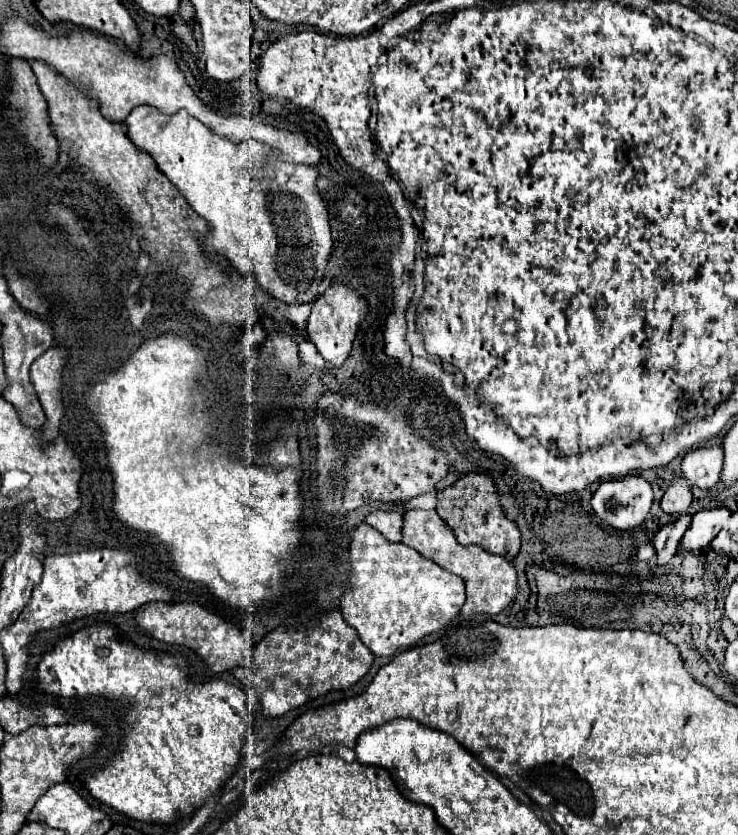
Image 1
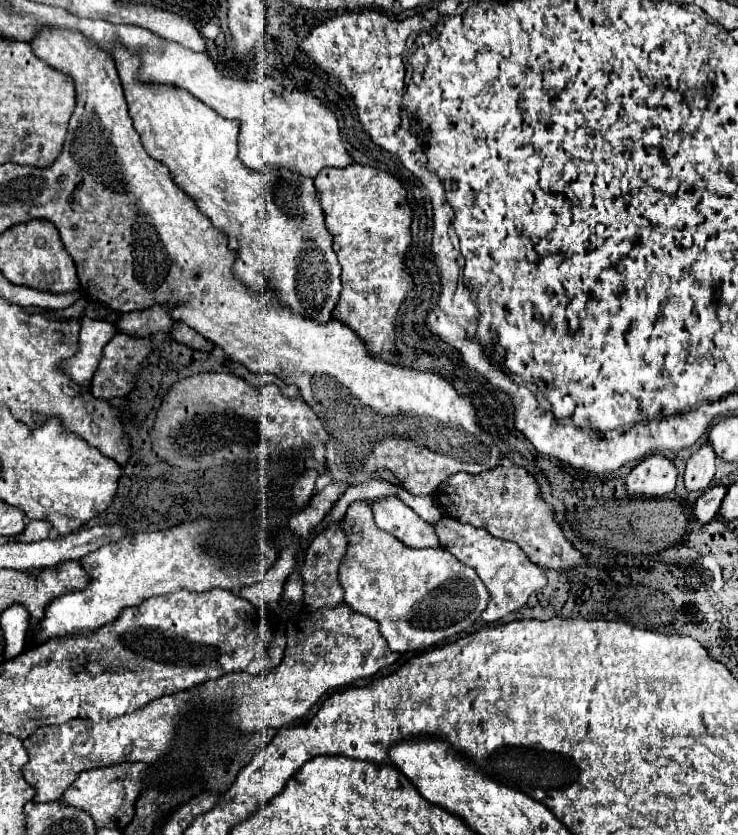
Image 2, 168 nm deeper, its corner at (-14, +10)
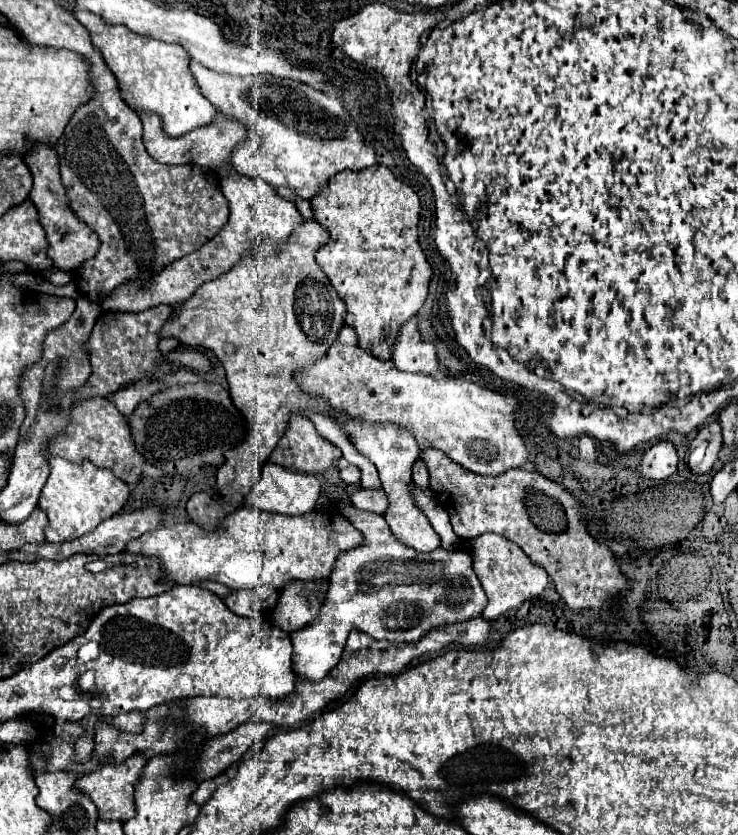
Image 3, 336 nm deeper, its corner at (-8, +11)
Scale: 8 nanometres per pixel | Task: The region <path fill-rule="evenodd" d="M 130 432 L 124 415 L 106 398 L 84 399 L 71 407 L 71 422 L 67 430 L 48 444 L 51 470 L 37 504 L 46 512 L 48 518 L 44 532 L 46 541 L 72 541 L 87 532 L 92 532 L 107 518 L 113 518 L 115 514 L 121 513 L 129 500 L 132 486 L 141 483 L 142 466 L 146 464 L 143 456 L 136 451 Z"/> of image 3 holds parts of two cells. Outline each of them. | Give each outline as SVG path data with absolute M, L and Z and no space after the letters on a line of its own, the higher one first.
M102 397L84 399L71 407L70 425L63 435L57 435L48 444L49 455L74 463L88 460L97 468L107 468L129 486L138 486L143 478L142 466L146 460L136 451L130 432L124 415L110 400Z
M53 455L48 461L50 474L37 504L48 518L44 532L46 541L72 541L92 532L102 521L121 513L129 500L132 486L114 476L107 468L97 468L88 460L74 463Z

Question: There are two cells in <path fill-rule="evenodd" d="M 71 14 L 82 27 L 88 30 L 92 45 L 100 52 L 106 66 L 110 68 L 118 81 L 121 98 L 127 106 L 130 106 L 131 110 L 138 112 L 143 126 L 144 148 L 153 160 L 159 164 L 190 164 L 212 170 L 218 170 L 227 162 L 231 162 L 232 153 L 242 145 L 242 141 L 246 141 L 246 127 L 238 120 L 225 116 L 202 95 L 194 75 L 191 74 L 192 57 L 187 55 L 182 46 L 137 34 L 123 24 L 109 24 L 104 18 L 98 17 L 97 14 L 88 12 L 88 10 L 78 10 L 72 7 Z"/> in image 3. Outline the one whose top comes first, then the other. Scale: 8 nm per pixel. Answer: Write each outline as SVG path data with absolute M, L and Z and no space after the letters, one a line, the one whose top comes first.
M72 7L71 14L88 30L92 45L100 52L106 66L118 81L118 89L126 105L131 110L159 116L162 119L163 133L167 137L182 137L214 121L217 108L199 90L190 70L192 57L187 55L182 46L137 34L123 24L109 24L104 18L88 10Z
M217 110L217 115L210 125L200 126L182 137L167 137L166 133L163 133L162 119L155 113L138 112L138 117L143 126L144 148L159 164L190 164L218 170L227 162L231 162L232 153L242 145L242 141L246 141L247 137L246 127L238 120L228 118L220 110Z

